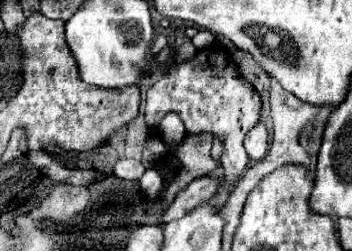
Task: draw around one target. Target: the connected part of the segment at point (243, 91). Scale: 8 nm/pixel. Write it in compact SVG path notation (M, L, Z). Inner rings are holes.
M218 45L200 49L192 59L168 67L166 73L148 89L146 97L148 127L156 129L164 115L176 113L184 121L188 133L212 133L220 139L224 147L220 163L224 165L226 183L236 181L238 175L246 169L248 153L244 151L244 137L254 125L258 125L260 111L260 93L240 73L232 61L232 55Z

